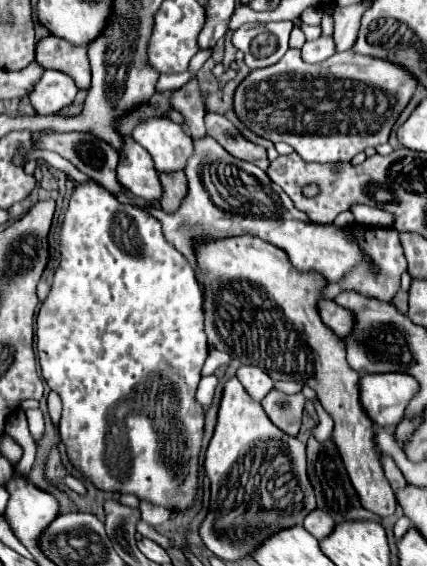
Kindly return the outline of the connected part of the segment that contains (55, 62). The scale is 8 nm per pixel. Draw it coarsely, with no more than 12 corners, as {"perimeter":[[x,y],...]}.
{"perimeter":[[58,37],[36,47],[44,69],[70,75],[78,89],[90,89],[86,49],[74,49]]}

